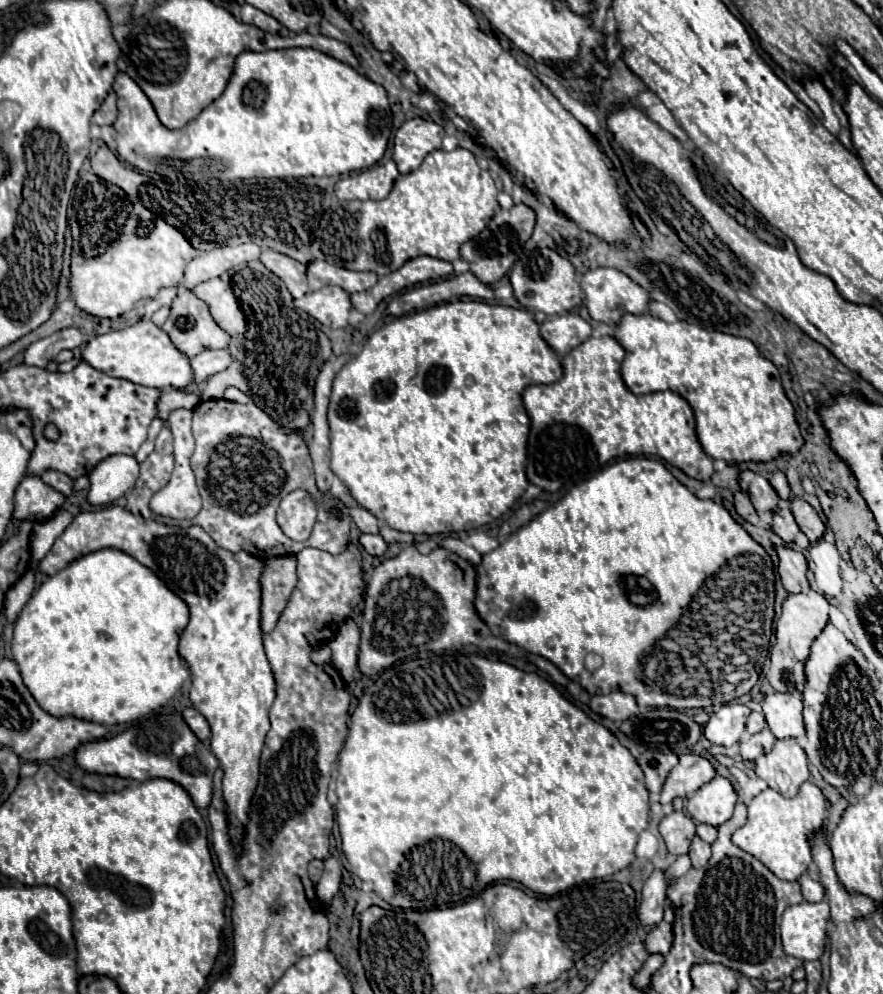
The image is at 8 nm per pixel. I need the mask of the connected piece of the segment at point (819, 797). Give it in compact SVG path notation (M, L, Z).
M802 782L800 792L794 798L784 798L776 790L766 788L748 804L746 824L732 834L732 842L748 854L754 854L754 858L758 858L778 878L798 880L812 862L808 834L810 830L822 828L826 822L824 802L822 790L810 782Z

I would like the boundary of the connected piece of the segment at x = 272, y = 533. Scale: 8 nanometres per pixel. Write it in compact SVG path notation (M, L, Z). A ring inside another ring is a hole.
M206 400L194 408L194 438L196 450L192 454L192 470L204 506L194 520L162 518L164 524L182 528L190 528L192 524L200 526L220 548L230 552L244 550L256 558L298 554L308 542L300 544L282 534L276 522L276 508L280 498L300 488L312 496L318 508L318 528L312 532L310 546L318 546L330 554L342 554L346 550L350 534L348 510L336 496L322 494L316 488L308 446L298 432L282 430L282 426L254 406L254 402L234 404L226 400ZM330 506L338 506L342 516L332 518L328 514Z

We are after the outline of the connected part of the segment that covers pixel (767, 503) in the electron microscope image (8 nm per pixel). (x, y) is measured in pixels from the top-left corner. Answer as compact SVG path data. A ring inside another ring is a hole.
M742 470L738 474L738 484L748 494L748 498L752 500L756 510L760 510L760 512L778 510L778 494L764 476L760 476L752 470Z

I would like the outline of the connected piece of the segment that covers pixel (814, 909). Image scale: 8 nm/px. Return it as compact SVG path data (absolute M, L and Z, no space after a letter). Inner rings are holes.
M800 902L782 914L782 946L798 960L818 960L824 952L830 906L828 902Z

